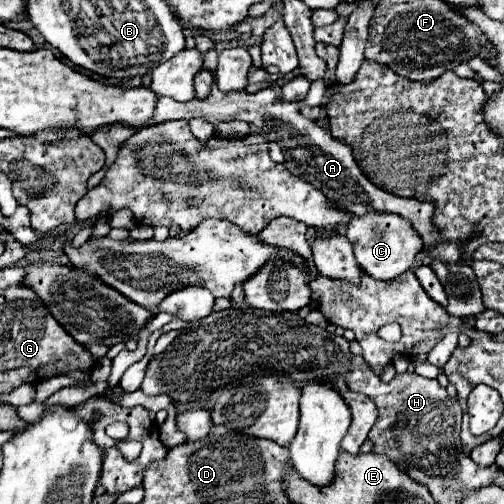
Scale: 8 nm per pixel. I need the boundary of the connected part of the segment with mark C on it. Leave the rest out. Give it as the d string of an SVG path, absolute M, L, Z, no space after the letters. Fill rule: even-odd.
M369 212L367 216L355 216L351 226L345 228L345 236L353 244L359 268L377 280L393 280L411 270L419 250L423 248L421 236L411 228L407 220L395 214Z

